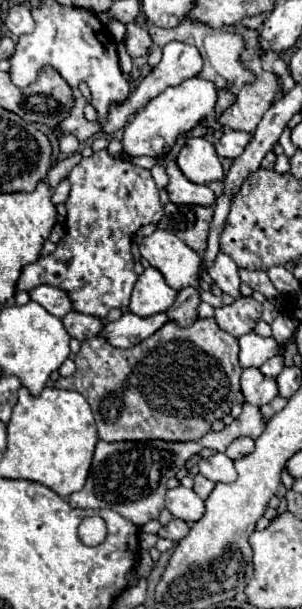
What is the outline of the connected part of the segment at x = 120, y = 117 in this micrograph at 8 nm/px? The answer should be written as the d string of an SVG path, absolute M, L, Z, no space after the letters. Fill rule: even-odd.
M169 42L169 44L163 48L163 58L161 58L159 66L135 88L135 92L133 92L123 104L111 106L107 124L103 126L103 132L105 132L105 134L111 134L111 132L123 128L131 112L137 112L139 108L143 108L151 98L159 96L159 92L163 92L167 86L179 86L183 80L197 76L197 74L201 72L201 68L203 68L203 58L201 58L201 54L199 54L199 50L197 50L195 46L185 44L185 42Z

